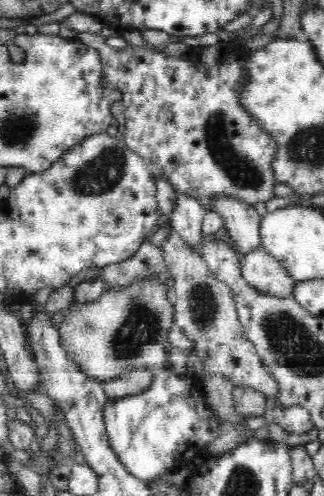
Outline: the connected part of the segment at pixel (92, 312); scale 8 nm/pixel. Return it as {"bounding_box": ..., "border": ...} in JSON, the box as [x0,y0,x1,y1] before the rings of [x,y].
{"bounding_box":[58,279,175,382],"border":[[[142,279],[130,286],[110,287],[98,303],[86,307],[72,307],[62,315],[58,330],[67,357],[80,365],[88,375],[96,375],[103,382],[116,375],[128,375],[132,371],[150,371],[153,374],[166,365],[166,341],[170,325],[175,321],[172,305],[168,305],[166,293],[171,283],[158,284],[157,279]]]}

